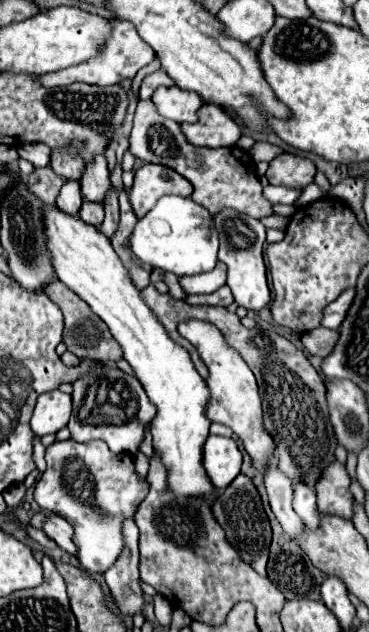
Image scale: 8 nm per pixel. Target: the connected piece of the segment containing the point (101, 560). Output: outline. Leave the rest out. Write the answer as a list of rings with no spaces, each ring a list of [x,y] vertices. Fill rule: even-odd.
[[[74,439],[68,441],[54,441],[50,447],[46,447],[46,463],[48,469],[40,477],[40,481],[34,487],[34,499],[42,509],[48,509],[52,513],[58,513],[74,527],[74,545],[76,545],[76,559],[80,567],[88,575],[106,573],[112,563],[116,563],[116,557],[124,549],[124,533],[122,533],[122,521],[126,517],[134,517],[138,505],[148,495],[148,481],[136,473],[132,455],[116,455],[108,449],[104,441],[90,441],[90,443],[78,443]],[[96,493],[102,493],[102,507],[96,503]]]

